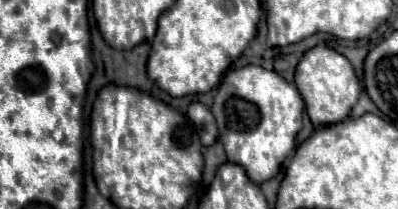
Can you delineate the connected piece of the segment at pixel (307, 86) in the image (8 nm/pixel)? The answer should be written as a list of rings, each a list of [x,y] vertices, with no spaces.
[[[317,45],[303,55],[295,71],[295,85],[305,101],[307,115],[315,127],[333,125],[347,119],[361,93],[353,65],[343,55],[323,45]]]

